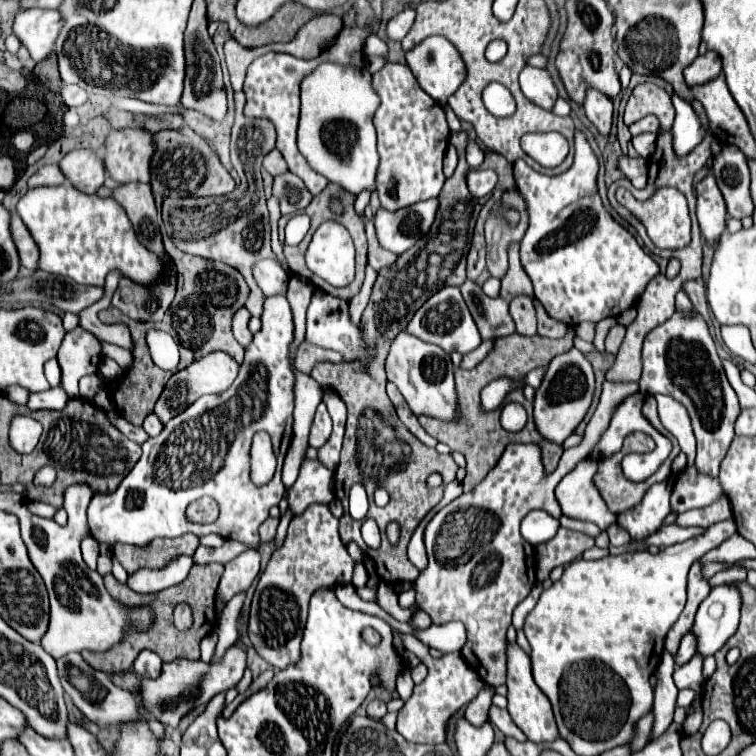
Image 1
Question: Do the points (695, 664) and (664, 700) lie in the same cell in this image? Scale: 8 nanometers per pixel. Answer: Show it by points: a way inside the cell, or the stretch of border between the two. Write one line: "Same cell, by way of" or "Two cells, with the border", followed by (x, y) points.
Two cells, with the border (676, 666), (675, 670), (673, 671), (672, 678), (674, 679), (675, 685), (678, 686), (680, 690)

